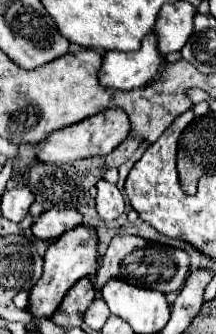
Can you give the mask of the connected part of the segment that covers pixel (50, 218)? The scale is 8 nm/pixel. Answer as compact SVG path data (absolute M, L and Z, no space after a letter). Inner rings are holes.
M53 207L49 211L45 211L31 227L33 237L37 239L45 239L45 241L53 241L57 237L61 237L65 231L81 225L83 217L77 209L69 209L69 207Z

